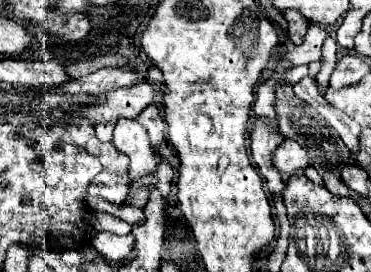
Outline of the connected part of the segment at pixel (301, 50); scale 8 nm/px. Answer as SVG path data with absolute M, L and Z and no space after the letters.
M310 24L308 32L304 34L304 40L300 46L292 48L292 52L284 52L278 58L280 68L292 68L300 64L310 64L314 60L322 58L322 42L326 38L326 30L322 30L318 24Z

